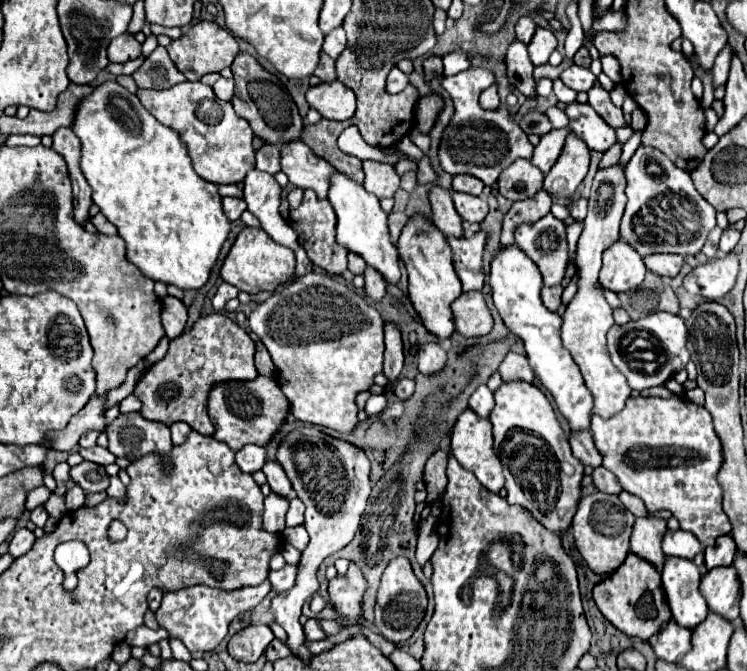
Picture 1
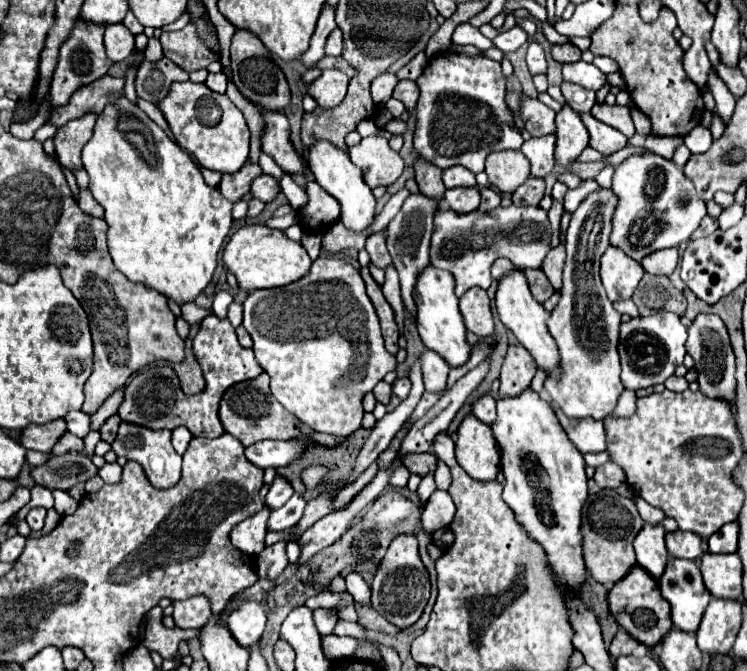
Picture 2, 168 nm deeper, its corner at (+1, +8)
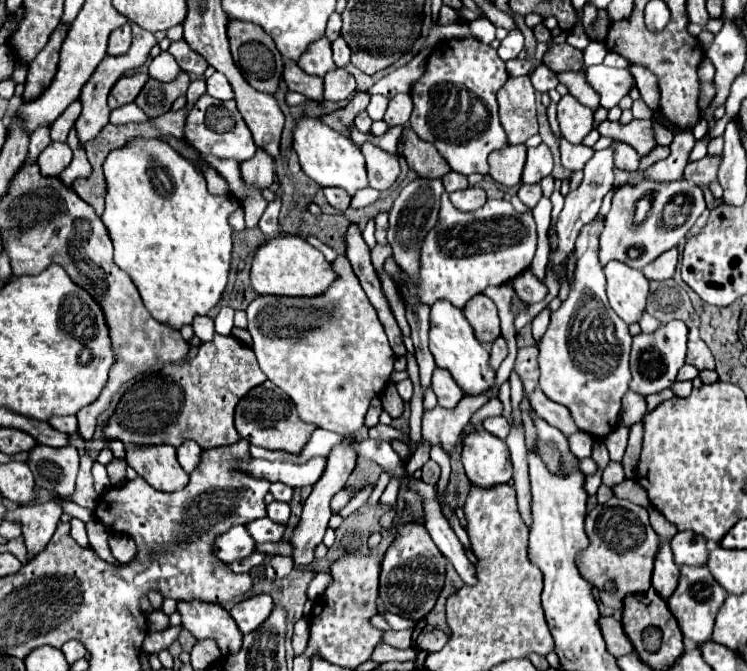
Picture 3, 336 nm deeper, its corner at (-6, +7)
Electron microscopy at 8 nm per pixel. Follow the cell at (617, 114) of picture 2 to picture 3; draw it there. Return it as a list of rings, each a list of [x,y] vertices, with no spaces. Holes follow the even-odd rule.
[[[605,119],[603,123],[599,123],[599,133],[611,139],[619,139],[629,143],[639,155],[647,155],[657,143],[653,137],[653,129],[651,129],[651,121],[641,121],[641,119],[633,119],[631,123],[623,125],[619,121],[609,121]]]

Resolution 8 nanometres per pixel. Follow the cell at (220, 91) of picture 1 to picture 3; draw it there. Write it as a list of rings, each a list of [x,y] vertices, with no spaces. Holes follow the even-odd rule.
[[[215,73],[207,79],[207,93],[215,99],[221,99],[221,101],[233,99],[233,89],[223,73]]]

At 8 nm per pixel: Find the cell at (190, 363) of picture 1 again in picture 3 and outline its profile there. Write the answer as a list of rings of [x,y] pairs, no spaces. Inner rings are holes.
[[[215,335],[213,341],[201,343],[199,353],[193,361],[183,365],[165,365],[159,371],[153,371],[139,379],[119,401],[115,415],[109,419],[107,427],[103,429],[105,439],[121,439],[127,447],[129,445],[159,445],[167,443],[173,447],[179,447],[183,441],[193,439],[203,449],[219,447],[219,445],[231,445],[239,439],[239,433],[233,425],[233,411],[237,401],[253,387],[263,383],[267,377],[259,369],[259,363],[255,361],[255,353],[245,343],[237,341],[231,335]]]

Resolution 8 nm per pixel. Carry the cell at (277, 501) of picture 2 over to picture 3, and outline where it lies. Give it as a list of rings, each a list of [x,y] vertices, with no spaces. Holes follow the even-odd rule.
[[[273,501],[267,505],[267,517],[273,521],[287,521],[291,515],[291,507],[285,501]]]

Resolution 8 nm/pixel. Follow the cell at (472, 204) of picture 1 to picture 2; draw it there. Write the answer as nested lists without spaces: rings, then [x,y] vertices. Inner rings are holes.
[[[450,188],[444,192],[444,200],[448,202],[450,210],[468,214],[480,206],[480,192],[478,188]]]

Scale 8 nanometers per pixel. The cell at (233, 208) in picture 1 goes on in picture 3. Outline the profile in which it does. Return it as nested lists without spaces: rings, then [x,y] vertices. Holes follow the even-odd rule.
[[[257,149],[255,157],[243,161],[239,169],[241,169],[241,179],[247,187],[267,189],[275,181],[275,163],[267,153],[263,153],[263,149]]]

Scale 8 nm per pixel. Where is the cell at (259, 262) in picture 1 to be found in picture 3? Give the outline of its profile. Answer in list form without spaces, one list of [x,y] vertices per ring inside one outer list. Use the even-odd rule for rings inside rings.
[[[295,235],[275,237],[261,243],[251,261],[251,287],[259,295],[309,297],[315,293],[323,293],[323,289],[327,289],[327,285],[331,285],[333,279],[335,273],[331,269],[331,263],[323,257],[323,253]]]

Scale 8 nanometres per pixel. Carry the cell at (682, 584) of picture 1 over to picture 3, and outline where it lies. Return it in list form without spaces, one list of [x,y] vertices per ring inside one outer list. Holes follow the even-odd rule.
[[[683,565],[681,567],[681,577],[679,577],[679,585],[673,591],[673,595],[667,599],[667,605],[671,607],[671,613],[677,617],[679,627],[683,631],[683,637],[689,637],[691,641],[695,641],[697,645],[703,645],[707,641],[711,641],[711,633],[713,633],[713,623],[715,623],[715,615],[719,611],[719,607],[723,605],[727,593],[723,591],[723,587],[713,579],[713,575],[709,573],[709,569],[703,567],[691,567],[691,565]]]

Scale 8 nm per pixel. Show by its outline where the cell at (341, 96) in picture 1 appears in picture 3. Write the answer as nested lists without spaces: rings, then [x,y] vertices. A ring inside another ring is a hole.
[[[333,69],[325,75],[325,99],[345,101],[355,91],[355,77],[345,69]]]

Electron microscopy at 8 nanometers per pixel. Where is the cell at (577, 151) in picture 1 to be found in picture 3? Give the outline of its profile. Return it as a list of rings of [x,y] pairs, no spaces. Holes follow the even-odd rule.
[[[565,95],[557,105],[557,121],[559,121],[561,135],[569,143],[579,145],[593,129],[593,111],[581,105],[575,97]]]

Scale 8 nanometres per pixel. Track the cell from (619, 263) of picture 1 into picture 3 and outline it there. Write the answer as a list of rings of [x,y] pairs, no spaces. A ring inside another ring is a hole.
[[[609,261],[605,265],[607,297],[613,311],[627,323],[641,319],[649,293],[649,281],[643,271],[633,269],[621,261]]]

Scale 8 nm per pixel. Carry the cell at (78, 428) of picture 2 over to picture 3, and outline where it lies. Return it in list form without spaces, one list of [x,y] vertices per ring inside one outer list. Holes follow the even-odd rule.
[[[69,415],[69,417],[53,417],[51,419],[51,425],[63,433],[75,433],[79,427],[77,427],[77,417],[75,415]]]

